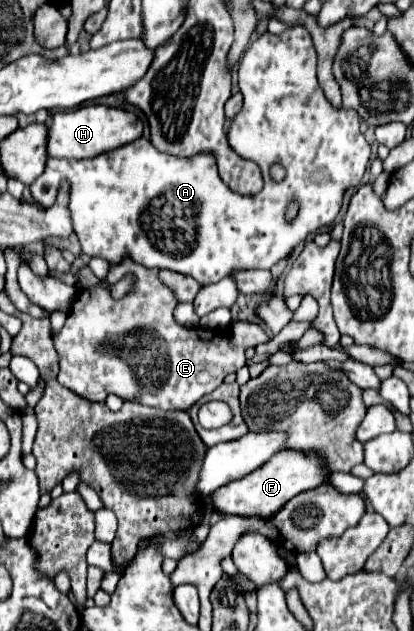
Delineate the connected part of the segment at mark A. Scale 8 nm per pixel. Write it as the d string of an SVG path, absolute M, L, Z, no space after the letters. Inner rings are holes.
M290 27L286 29L284 33L280 35L272 35L272 33L262 33L254 43L248 45L248 49L244 51L240 63L238 63L238 86L243 95L243 105L238 115L232 117L230 121L230 129L228 129L228 145L230 149L234 149L240 157L256 157L256 163L260 165L262 169L262 177L264 177L264 189L260 193L256 193L254 197L242 197L234 191L228 189L228 185L218 177L218 165L216 165L216 157L212 153L198 153L194 157L188 157L188 159L180 159L180 157L174 157L174 155L168 155L168 153L162 153L158 151L146 137L140 137L136 139L134 143L130 145L124 145L124 147L118 147L114 151L106 151L98 157L92 157L92 159L80 159L80 161L66 161L66 159L48 159L46 163L46 171L42 177L38 177L32 185L30 185L30 191L32 191L32 197L42 205L42 207L52 207L56 203L56 195L58 195L58 187L60 183L66 179L70 181L70 203L68 203L68 209L70 209L70 217L72 217L72 225L74 225L74 233L78 235L80 239L80 245L82 245L82 253L88 255L88 257L100 257L100 259L106 259L110 265L118 265L122 263L124 259L132 259L144 267L156 267L156 269L170 269L170 271L176 271L176 273L184 273L184 275L190 275L194 277L198 283L218 283L220 279L232 275L234 271L248 271L248 269L270 269L274 263L278 263L280 259L284 259L288 253L292 253L292 249L304 241L310 233L322 229L322 227L328 227L340 207L342 207L342 197L344 197L344 191L350 189L350 187L358 187L360 181L362 181L362 175L366 171L366 165L370 163L370 145L366 143L364 135L360 133L360 117L356 111L352 109L344 109L344 107L334 107L322 93L320 85L318 85L318 79L316 79L316 49L312 45L312 37L310 33L304 29L304 27ZM272 165L282 165L286 169L286 177L284 181L276 183L272 177L270 177L270 167ZM290 203L298 203L298 213L294 219L288 219L286 217L286 209Z

